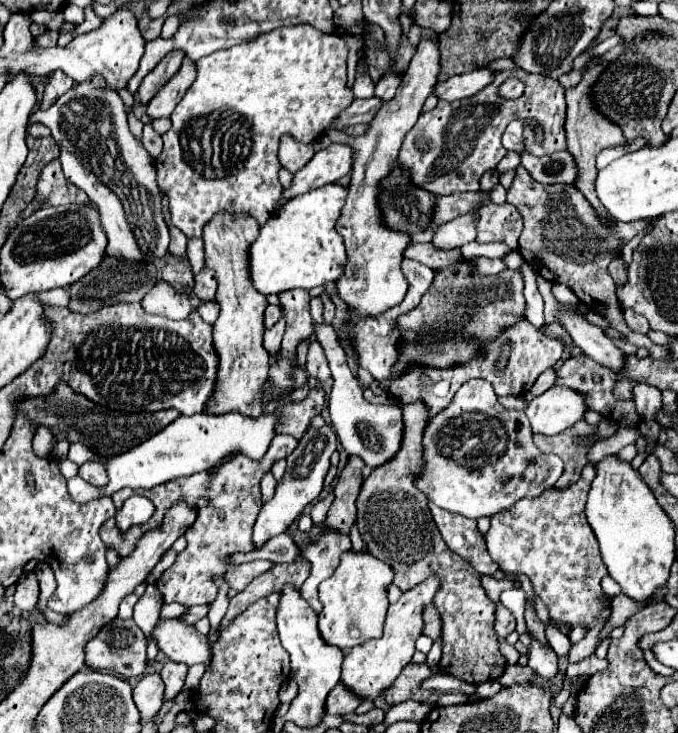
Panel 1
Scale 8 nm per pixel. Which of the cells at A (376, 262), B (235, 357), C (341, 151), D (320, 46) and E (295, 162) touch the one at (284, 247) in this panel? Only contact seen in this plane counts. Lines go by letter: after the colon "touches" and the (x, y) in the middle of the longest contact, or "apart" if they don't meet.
A: touches (341, 235)
B: touches (249, 266)
C: touches (306, 191)
D: touches (269, 217)
E: apart

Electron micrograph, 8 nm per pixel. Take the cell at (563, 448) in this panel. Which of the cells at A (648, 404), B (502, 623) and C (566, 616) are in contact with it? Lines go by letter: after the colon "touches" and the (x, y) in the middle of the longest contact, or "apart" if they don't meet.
A: apart
B: apart
C: touches (567, 485)

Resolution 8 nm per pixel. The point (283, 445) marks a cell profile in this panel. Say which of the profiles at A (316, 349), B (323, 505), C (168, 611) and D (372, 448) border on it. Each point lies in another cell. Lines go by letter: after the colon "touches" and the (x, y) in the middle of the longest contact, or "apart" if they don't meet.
A: apart
B: apart
C: touches (178, 603)
D: apart

